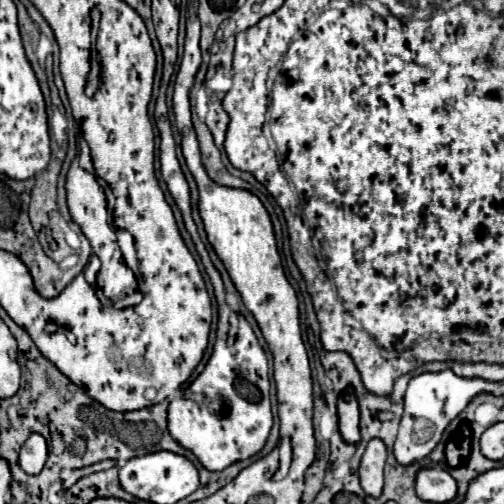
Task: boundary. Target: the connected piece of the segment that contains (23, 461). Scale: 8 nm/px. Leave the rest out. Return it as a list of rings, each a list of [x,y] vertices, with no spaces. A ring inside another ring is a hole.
[[[33,433],[20,450],[20,466],[26,474],[40,474],[48,460],[48,444],[39,433]]]

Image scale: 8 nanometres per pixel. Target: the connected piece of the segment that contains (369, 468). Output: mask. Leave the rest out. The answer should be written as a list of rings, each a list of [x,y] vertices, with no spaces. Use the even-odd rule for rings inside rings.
[[[372,438],[366,446],[366,452],[362,456],[358,474],[360,474],[360,484],[364,492],[370,496],[380,496],[382,486],[384,486],[384,464],[386,464],[386,446],[380,438]]]

